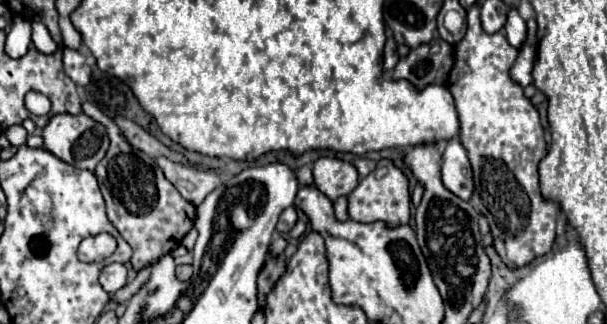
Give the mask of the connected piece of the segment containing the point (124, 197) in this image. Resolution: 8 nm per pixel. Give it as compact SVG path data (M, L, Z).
M87 100L83 101L82 110L91 118L99 120L103 126L107 126L107 134L111 136L109 152L97 164L95 176L107 202L107 216L111 224L119 230L119 234L125 238L125 242L133 248L133 268L141 270L179 246L181 238L193 228L195 206L183 200L177 188L163 176L163 170L157 166L155 158L131 148L113 118L105 116Z

